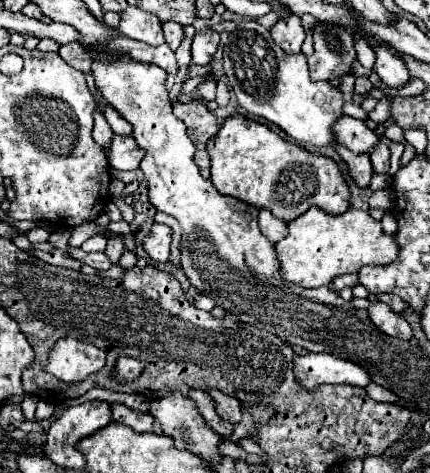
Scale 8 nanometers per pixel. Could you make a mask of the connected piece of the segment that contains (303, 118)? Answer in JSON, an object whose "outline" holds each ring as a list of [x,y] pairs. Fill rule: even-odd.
{"outline":[[[255,19],[241,21],[239,27],[227,37],[227,43],[223,47],[223,69],[229,77],[229,85],[237,97],[239,107],[245,111],[245,115],[263,117],[277,127],[281,127],[293,141],[307,147],[329,147],[337,143],[333,125],[343,117],[345,99],[341,89],[333,87],[329,81],[313,81],[309,75],[309,65],[303,53],[287,57],[273,41],[265,27],[261,27]]]}

